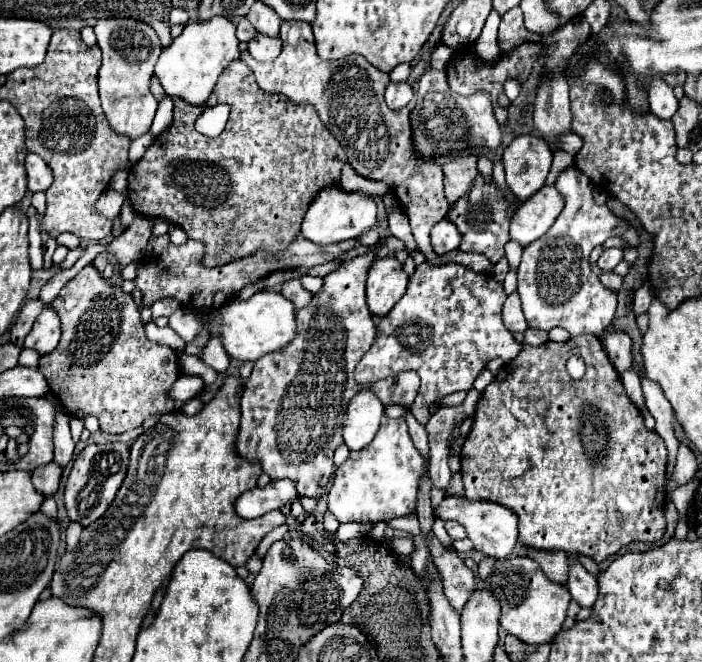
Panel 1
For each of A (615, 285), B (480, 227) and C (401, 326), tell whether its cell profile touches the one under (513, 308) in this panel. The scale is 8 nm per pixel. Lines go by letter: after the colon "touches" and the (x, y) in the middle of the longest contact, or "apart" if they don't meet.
A: apart
B: apart
C: touches (501, 317)

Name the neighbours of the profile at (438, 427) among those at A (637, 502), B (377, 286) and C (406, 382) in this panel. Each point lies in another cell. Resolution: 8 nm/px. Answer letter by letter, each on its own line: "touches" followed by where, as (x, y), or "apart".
A: touches (476, 405)
B: apart
C: apart

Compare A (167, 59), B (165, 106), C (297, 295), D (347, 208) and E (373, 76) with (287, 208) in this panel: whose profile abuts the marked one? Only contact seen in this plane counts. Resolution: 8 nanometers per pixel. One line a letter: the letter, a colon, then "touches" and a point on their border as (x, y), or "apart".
A: touches (218, 77)
B: touches (171, 120)
C: apart
D: touches (311, 202)
E: touches (297, 102)

